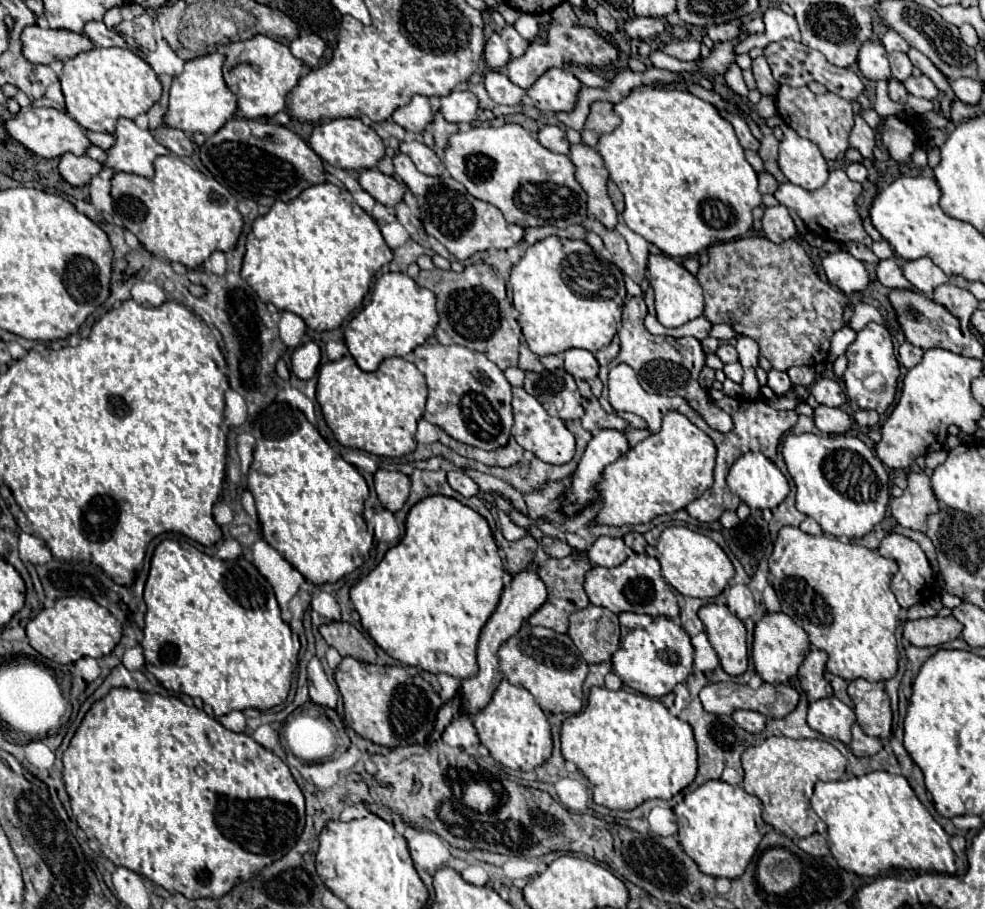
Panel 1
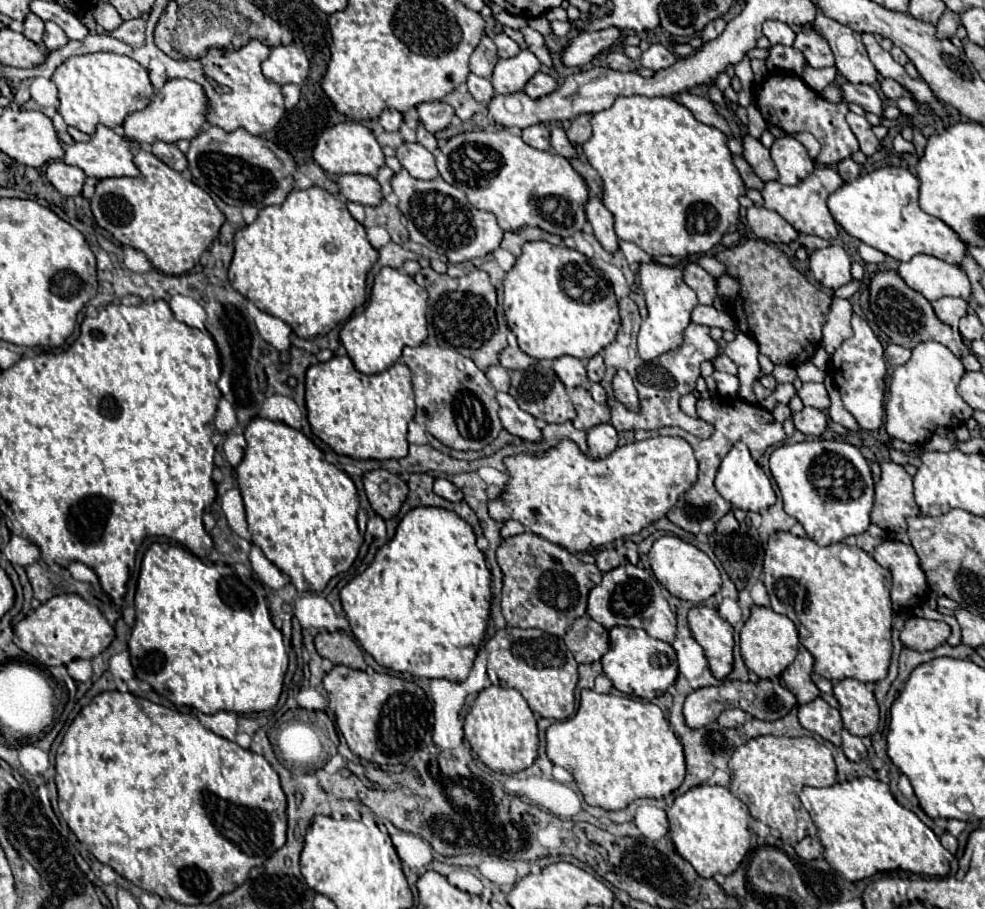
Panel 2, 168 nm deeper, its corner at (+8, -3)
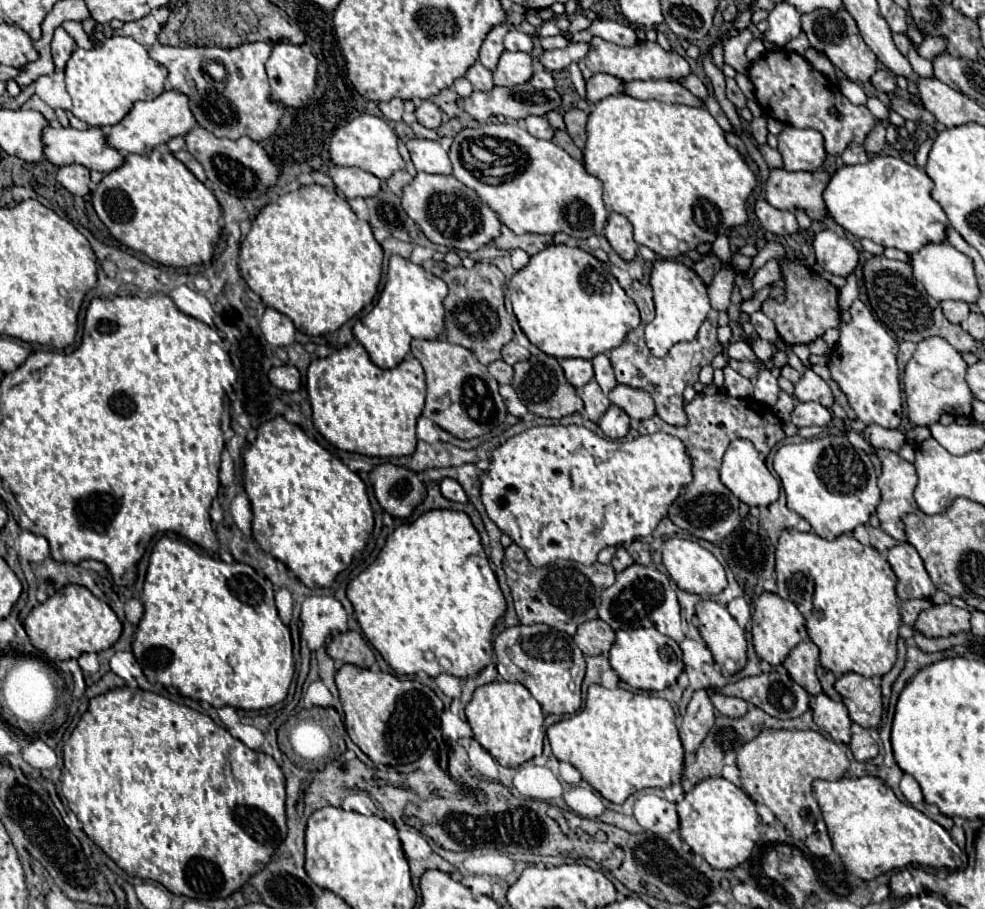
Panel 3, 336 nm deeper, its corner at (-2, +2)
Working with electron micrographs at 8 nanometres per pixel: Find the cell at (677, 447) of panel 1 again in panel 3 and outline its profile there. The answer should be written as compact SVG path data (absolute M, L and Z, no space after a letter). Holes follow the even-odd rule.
M570 424L570 426L538 426L538 428L530 428L530 430L524 430L522 434L510 438L506 444L502 444L500 448L496 448L492 452L492 462L490 462L490 468L484 472L482 476L482 502L486 506L486 512L490 516L492 522L496 522L496 526L502 530L502 532L508 532L510 538L526 552L528 560L534 564L534 566L546 566L554 560L576 560L580 564L594 564L596 562L596 556L602 548L608 548L608 546L620 546L620 544L626 544L626 542L632 542L632 540L638 540L638 538L646 538L648 534L652 534L652 530L658 526L658 522L666 516L670 504L678 498L680 490L692 482L692 458L686 450L686 444L676 438L676 436L670 436L670 434L664 434L664 432L656 432L656 434L650 434L650 436L638 436L630 442L620 442L620 440L612 440L612 438L600 438L596 436L594 432L586 430L584 426L576 426L576 424Z

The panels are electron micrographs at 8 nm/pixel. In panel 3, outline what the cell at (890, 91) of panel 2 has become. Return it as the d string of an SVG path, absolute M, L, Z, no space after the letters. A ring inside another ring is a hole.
M882 68L882 70L878 70L872 78L870 78L870 82L872 82L872 86L876 88L876 90L880 90L880 92L884 92L884 94L890 94L890 92L896 92L896 76L890 72L890 70L886 70L886 68Z

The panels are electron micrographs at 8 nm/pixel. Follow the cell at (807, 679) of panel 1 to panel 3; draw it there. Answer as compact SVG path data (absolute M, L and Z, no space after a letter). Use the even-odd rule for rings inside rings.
M800 642L786 658L784 668L788 670L790 678L800 684L808 694L816 696L822 692L820 680L816 676L816 666L818 666L818 654L820 650L816 648L814 642Z

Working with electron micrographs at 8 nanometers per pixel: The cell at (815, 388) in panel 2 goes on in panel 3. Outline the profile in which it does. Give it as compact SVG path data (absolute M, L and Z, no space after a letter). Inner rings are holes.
M806 370L806 374L794 386L794 398L800 402L820 402L826 408L830 408L834 404L830 386L812 370Z

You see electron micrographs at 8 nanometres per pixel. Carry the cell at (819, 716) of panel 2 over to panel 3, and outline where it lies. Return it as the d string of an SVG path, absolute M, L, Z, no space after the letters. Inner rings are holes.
M818 694L814 696L814 702L812 702L812 714L818 728L828 732L834 738L834 742L842 742L842 744L850 742L852 720L850 720L848 708L842 702L834 702L832 698Z

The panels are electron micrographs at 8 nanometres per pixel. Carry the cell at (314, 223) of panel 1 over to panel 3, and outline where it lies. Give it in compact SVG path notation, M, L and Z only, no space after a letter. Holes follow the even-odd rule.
M318 184L302 186L264 206L254 218L252 230L240 244L238 260L240 276L246 280L250 290L256 292L266 306L286 314L294 326L308 336L338 330L366 304L370 304L378 292L380 266L382 246L376 242L370 224L352 212L344 196L338 196Z

